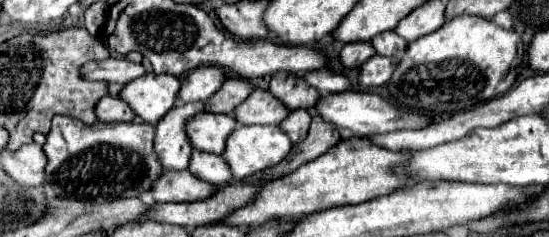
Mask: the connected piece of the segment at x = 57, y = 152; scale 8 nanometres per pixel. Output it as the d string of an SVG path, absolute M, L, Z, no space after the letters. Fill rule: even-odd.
M57 115L53 117L53 127L47 135L47 143L43 149L47 151L47 185L63 199L91 201L91 203L107 203L125 197L139 197L149 193L155 181L163 173L163 165L153 149L155 127L149 123L95 123L85 125L79 119Z

